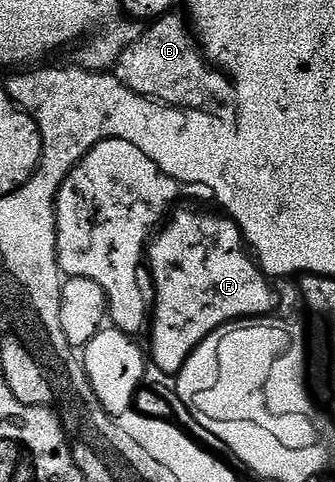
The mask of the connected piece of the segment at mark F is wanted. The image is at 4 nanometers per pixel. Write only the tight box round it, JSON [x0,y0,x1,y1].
[149,209,273,373]

